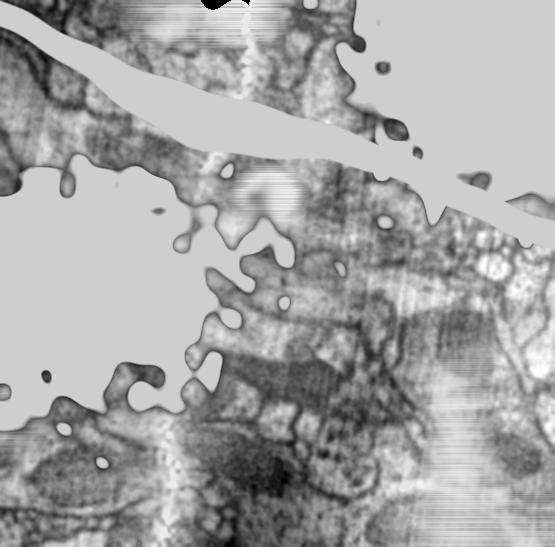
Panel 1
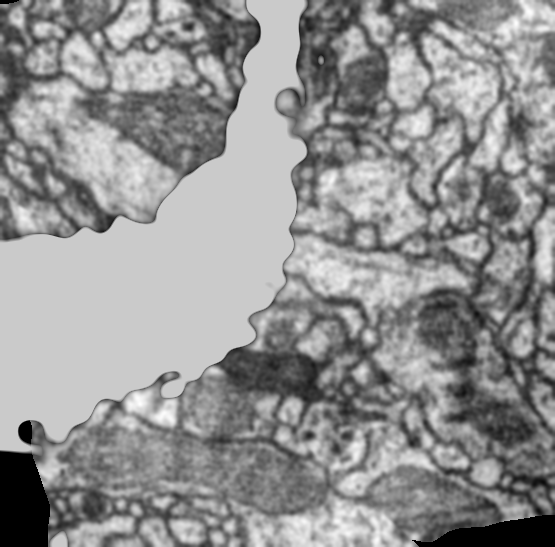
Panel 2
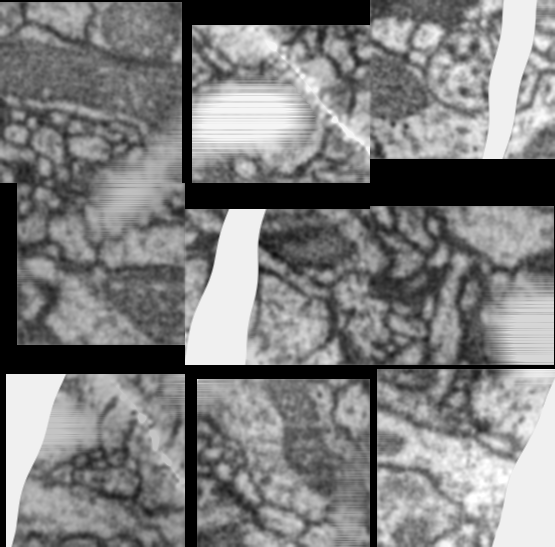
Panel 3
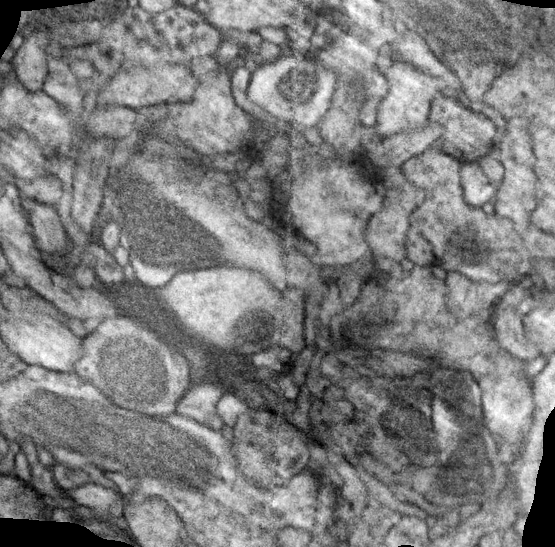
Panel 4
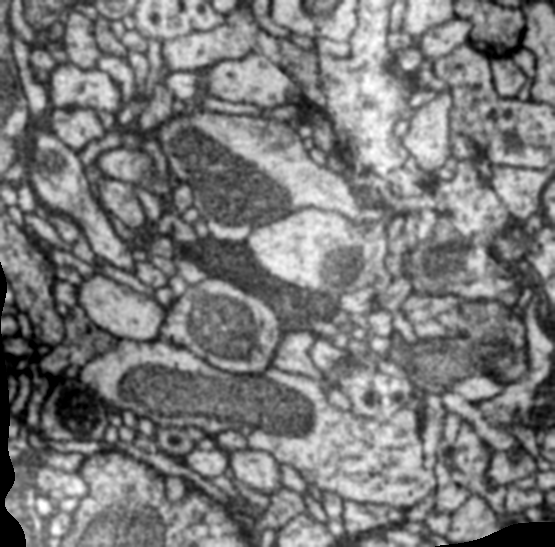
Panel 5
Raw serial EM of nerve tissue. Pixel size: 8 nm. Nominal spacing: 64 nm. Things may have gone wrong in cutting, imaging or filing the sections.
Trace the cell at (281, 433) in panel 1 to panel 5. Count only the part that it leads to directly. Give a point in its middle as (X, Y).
(293, 356)

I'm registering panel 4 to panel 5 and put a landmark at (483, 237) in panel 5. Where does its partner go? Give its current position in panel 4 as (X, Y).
(428, 341)

